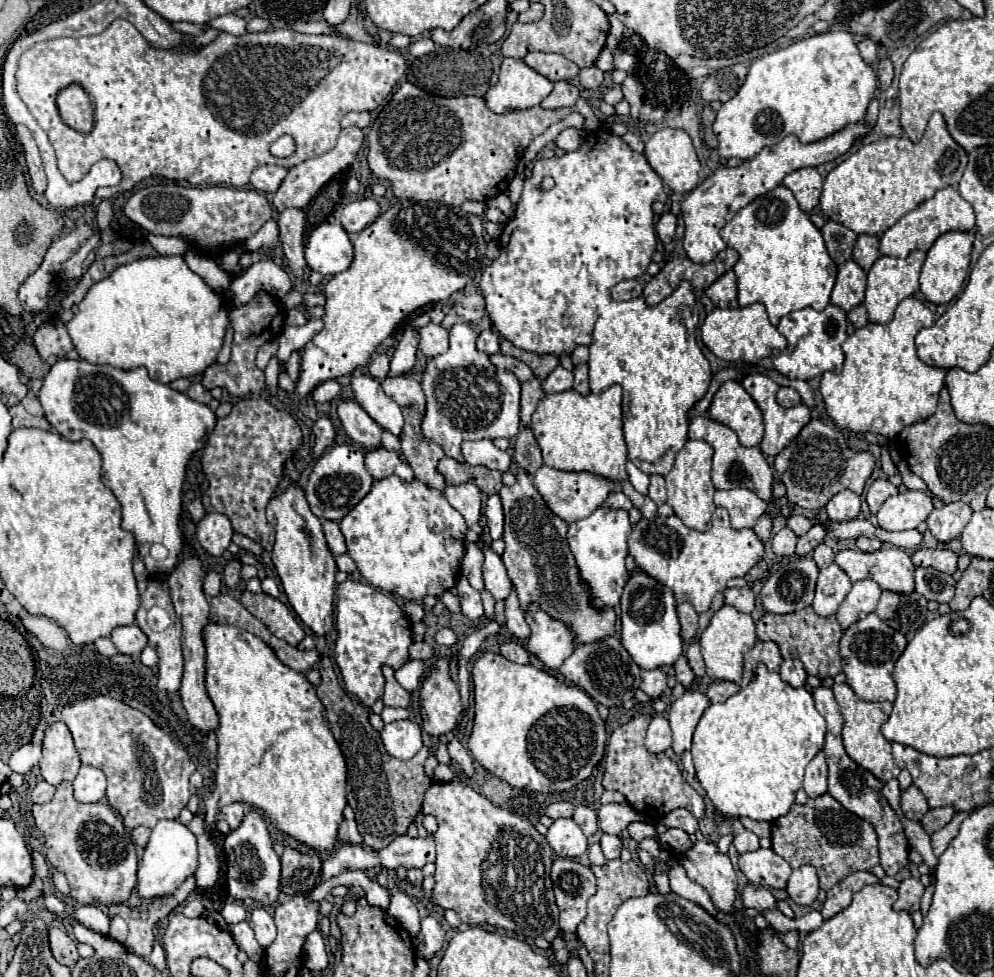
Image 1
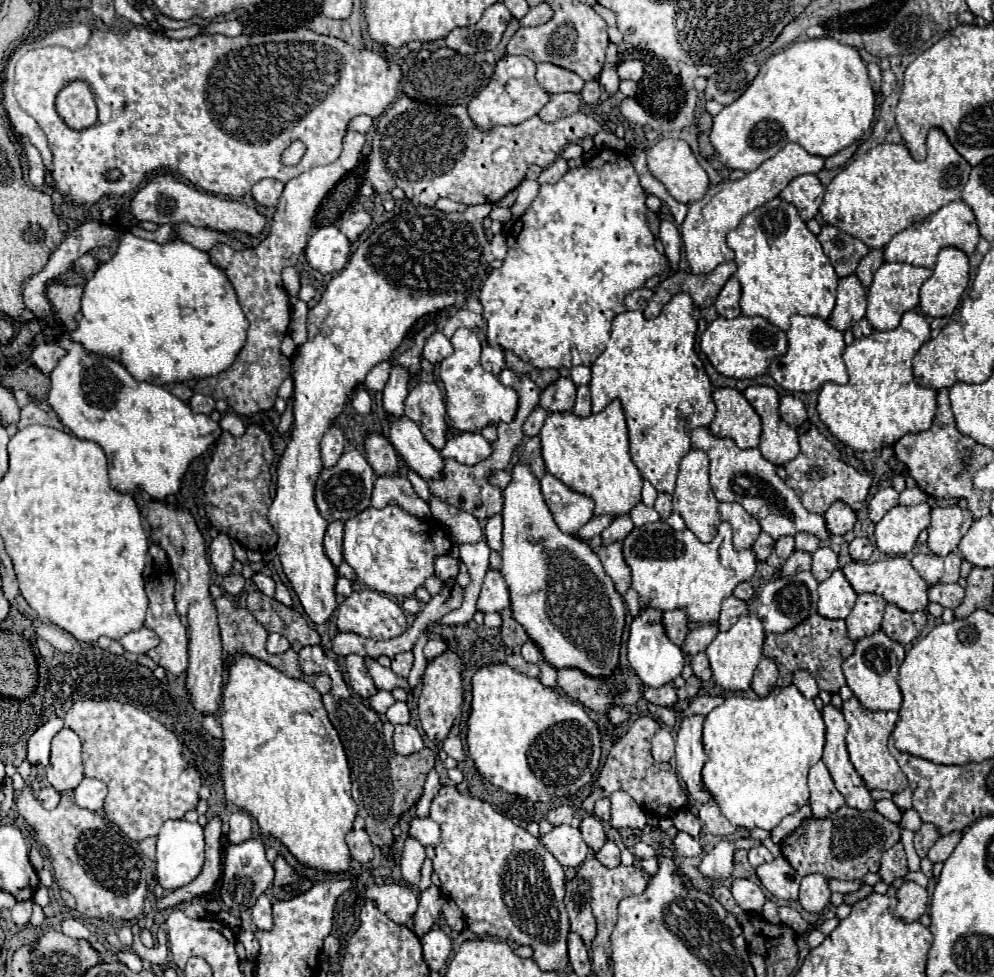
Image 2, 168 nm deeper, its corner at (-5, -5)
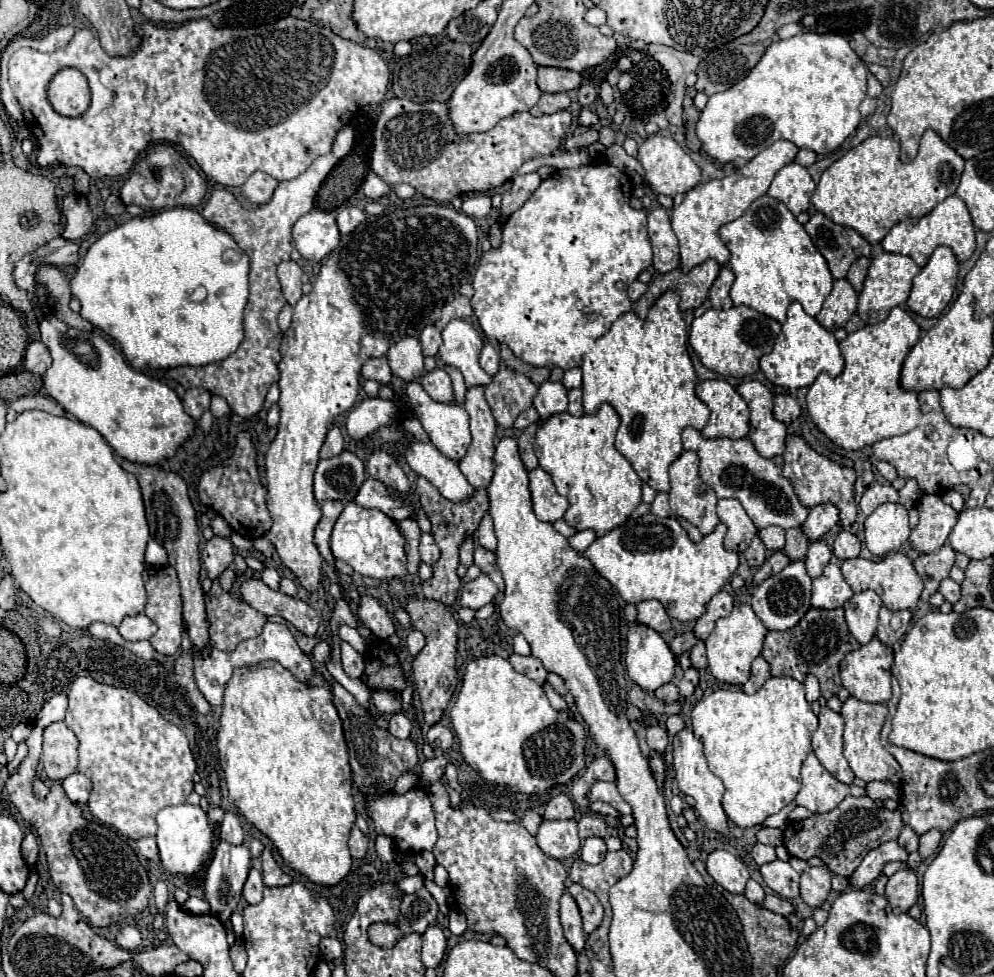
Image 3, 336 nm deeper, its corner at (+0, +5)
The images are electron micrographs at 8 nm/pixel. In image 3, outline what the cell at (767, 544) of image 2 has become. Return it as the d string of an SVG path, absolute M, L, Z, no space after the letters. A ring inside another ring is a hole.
M755 536L755 538L753 538L753 542L749 544L749 548L745 550L747 564L749 564L749 566L761 566L761 564L763 564L763 560L765 560L765 556L767 556L767 548L763 546L761 538L759 538L759 536Z

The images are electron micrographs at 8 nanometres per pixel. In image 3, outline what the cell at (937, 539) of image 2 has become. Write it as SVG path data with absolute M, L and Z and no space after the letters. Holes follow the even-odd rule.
M925 494L917 504L917 512L919 524L915 530L911 530L909 542L921 554L935 554L953 530L957 512L935 494Z

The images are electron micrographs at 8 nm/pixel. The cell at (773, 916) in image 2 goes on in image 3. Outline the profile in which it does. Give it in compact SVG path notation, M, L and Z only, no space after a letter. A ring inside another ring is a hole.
M753 878L747 882L747 886L745 886L745 896L751 900L751 902L761 902L763 900L763 896L765 896L765 892L763 892L763 888L759 886L759 882L755 882Z

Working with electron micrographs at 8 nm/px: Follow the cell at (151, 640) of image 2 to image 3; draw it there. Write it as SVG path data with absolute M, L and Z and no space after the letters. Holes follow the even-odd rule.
M137 614L137 616L127 616L123 618L121 626L119 626L119 634L125 640L147 640L155 634L157 626L145 616L145 614Z

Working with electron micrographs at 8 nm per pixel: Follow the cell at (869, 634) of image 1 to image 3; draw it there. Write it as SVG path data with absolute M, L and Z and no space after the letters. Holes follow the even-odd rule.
M877 638L847 654L841 662L841 682L849 694L863 702L887 704L891 698L893 650Z

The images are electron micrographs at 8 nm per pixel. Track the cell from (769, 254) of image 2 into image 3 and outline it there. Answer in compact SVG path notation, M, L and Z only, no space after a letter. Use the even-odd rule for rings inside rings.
M761 196L741 218L725 224L719 234L731 252L729 266L735 274L731 300L735 306L749 306L779 324L785 322L791 302L799 302L809 316L815 316L821 310L823 300L833 288L831 272L827 270L825 258L815 250L805 228L783 202Z

